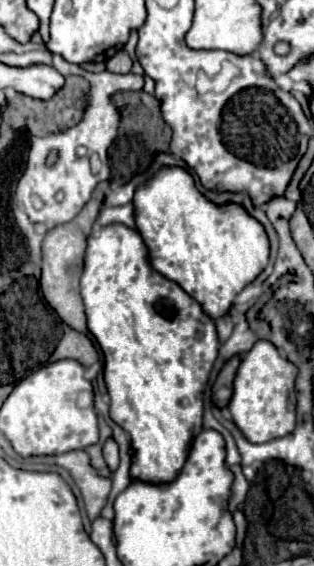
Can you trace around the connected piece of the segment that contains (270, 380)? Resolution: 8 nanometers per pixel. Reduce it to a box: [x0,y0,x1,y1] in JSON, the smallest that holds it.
[229,340,297,444]

